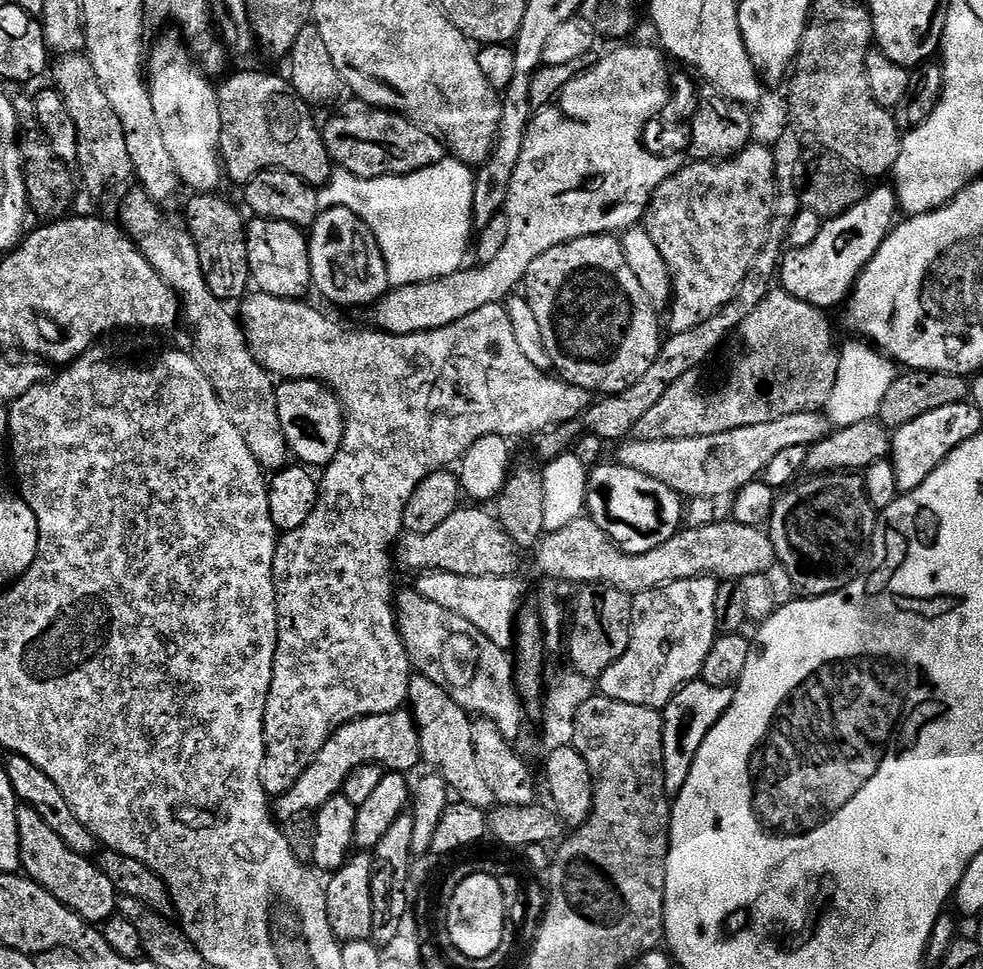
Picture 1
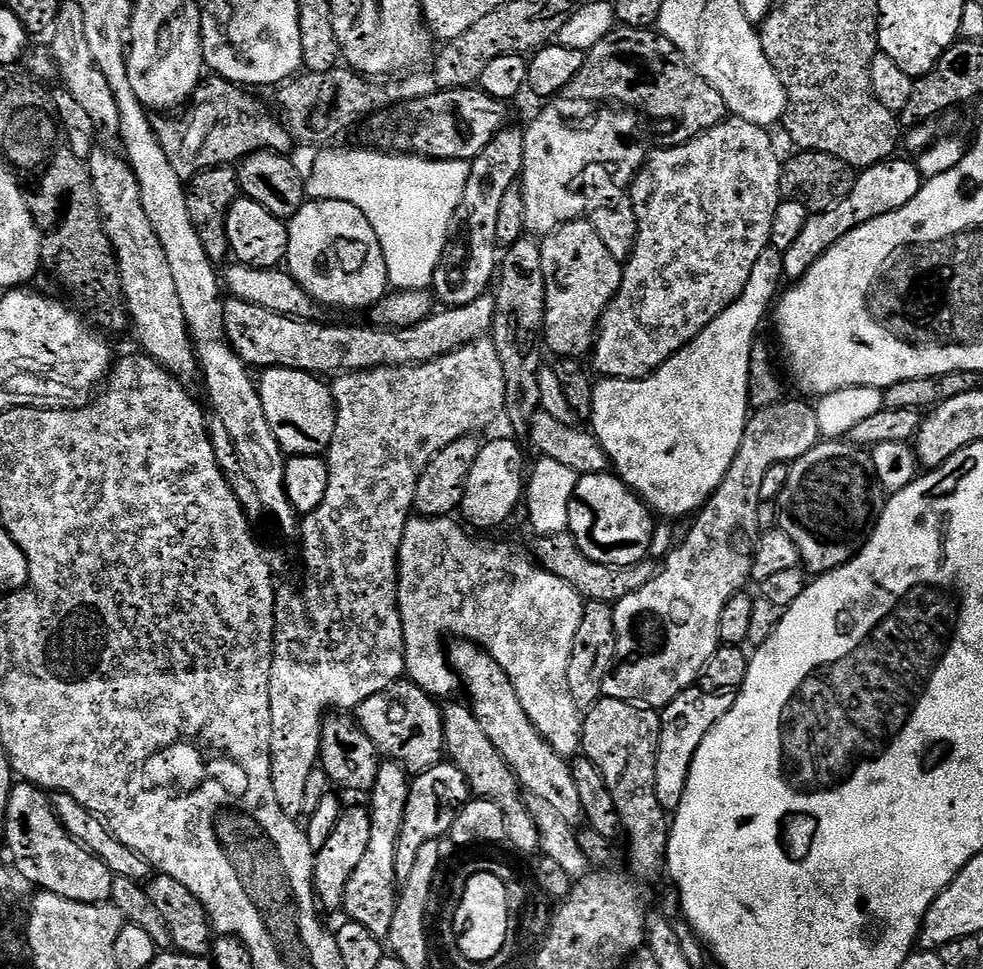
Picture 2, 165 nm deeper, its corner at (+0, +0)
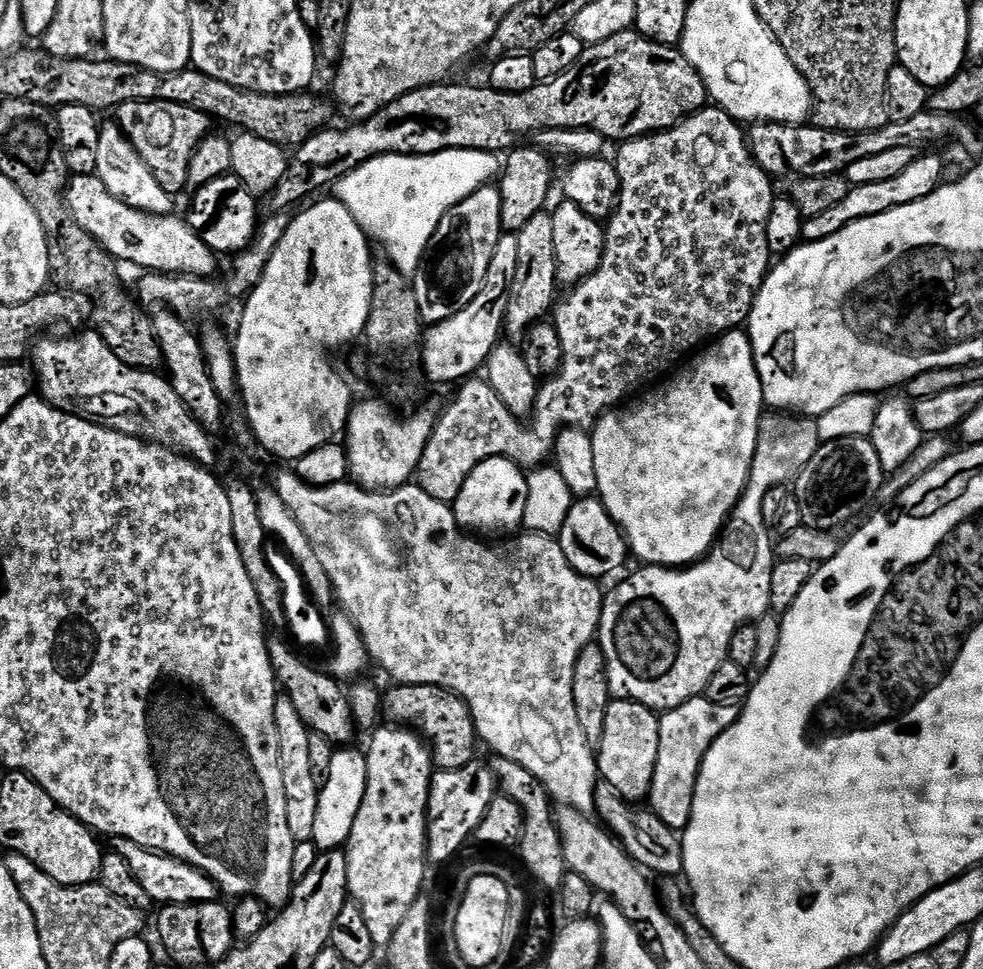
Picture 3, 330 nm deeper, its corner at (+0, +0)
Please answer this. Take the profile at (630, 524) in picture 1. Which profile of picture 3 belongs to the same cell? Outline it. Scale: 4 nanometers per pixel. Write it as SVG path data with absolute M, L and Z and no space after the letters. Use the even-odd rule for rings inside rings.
M580 498L575 501L566 514L566 522L558 533L562 546L562 554L566 554L566 562L578 574L601 578L616 572L624 564L624 559L629 559L630 549L620 527L610 518L603 502L599 498Z

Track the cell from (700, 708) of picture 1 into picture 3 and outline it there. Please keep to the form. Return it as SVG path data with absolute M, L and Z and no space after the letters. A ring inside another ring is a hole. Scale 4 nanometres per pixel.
M696 696L690 702L682 702L674 710L660 716L658 730L658 762L654 766L654 782L648 795L647 803L652 813L666 826L683 833L690 822L694 810L694 790L698 782L698 774L710 746L730 726L736 724L740 716L737 706L718 706L718 702L710 702L707 696Z

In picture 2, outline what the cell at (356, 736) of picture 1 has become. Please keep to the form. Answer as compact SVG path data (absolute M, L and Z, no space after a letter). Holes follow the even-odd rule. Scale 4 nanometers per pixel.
M406 678L366 698L366 702L354 709L354 715L360 729L372 739L381 757L403 764L404 771L409 774L430 770L445 759L444 713L441 705Z

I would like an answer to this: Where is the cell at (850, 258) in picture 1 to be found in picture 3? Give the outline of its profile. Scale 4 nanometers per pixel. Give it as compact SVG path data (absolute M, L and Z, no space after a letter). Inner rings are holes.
M928 156L925 160L924 157L918 158L910 166L906 166L906 170L902 170L902 174L898 174L898 178L890 178L890 182L874 182L873 184L858 184L849 187L846 198L842 198L842 202L838 202L838 206L830 206L830 210L824 211L823 214L805 219L802 226L802 237L805 241L830 238L834 234L838 234L838 230L842 230L850 222L877 216L886 210L906 206L910 202L918 202L940 187L942 183L940 175L943 172L943 162L936 156Z

